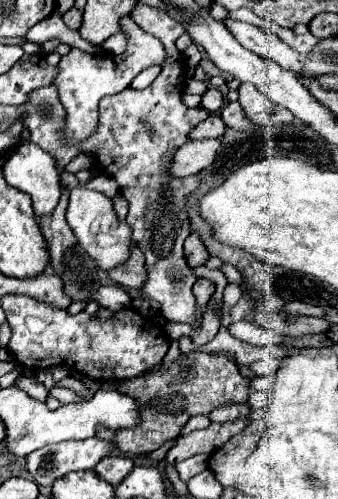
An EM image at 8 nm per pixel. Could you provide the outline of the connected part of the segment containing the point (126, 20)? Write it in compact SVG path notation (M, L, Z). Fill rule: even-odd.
M124 16L120 20L120 30L128 38L128 46L122 54L86 54L78 48L72 48L62 60L58 62L58 76L54 80L54 86L58 88L58 96L62 106L68 112L68 128L66 136L70 142L86 140L96 130L98 120L98 102L106 94L118 94L124 88L130 86L130 82L148 66L162 64L164 62L164 46L158 38L138 28L130 16Z

